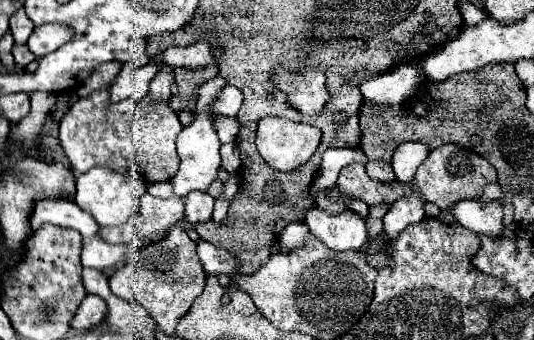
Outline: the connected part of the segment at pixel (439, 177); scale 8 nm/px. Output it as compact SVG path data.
M443 144L435 148L423 166L417 170L415 184L419 184L419 192L423 192L423 198L427 202L437 204L441 210L447 210L451 204L467 198L479 198L485 184L497 182L495 168L477 152L471 152L457 144Z

